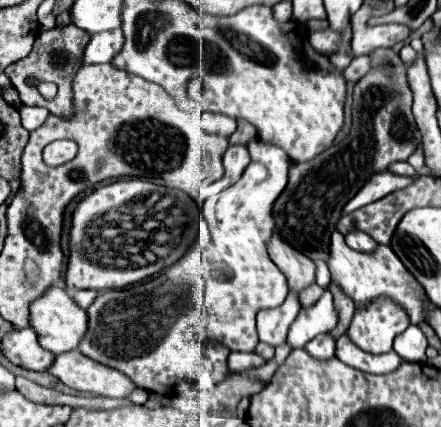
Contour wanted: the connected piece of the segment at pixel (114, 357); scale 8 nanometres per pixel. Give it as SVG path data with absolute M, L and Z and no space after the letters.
M258 137L250 139L246 143L246 147L230 145L222 157L226 175L232 177L234 181L236 179L238 181L232 187L228 187L222 193L222 197L218 197L216 207L214 207L216 219L214 219L214 227L210 229L210 233L216 243L216 259L210 259L212 269L210 269L210 277L206 281L204 281L204 277L198 277L198 269L186 271L186 267L178 269L178 263L174 263L168 269L164 269L158 277L144 281L144 283L136 283L126 289L102 291L100 295L98 295L98 291L90 291L90 289L72 291L74 303L78 307L86 309L86 313L88 313L88 331L86 331L84 339L80 341L78 349L86 357L124 373L140 389L146 389L150 393L164 395L164 397L174 395L174 387L182 381L182 371L186 369L186 355L194 353L196 345L220 343L220 345L228 347L230 351L254 351L254 347L258 345L258 333L256 333L258 311L280 307L288 295L286 277L274 265L274 261L268 257L266 245L274 231L272 205L288 183L290 157L280 147L266 143Z

